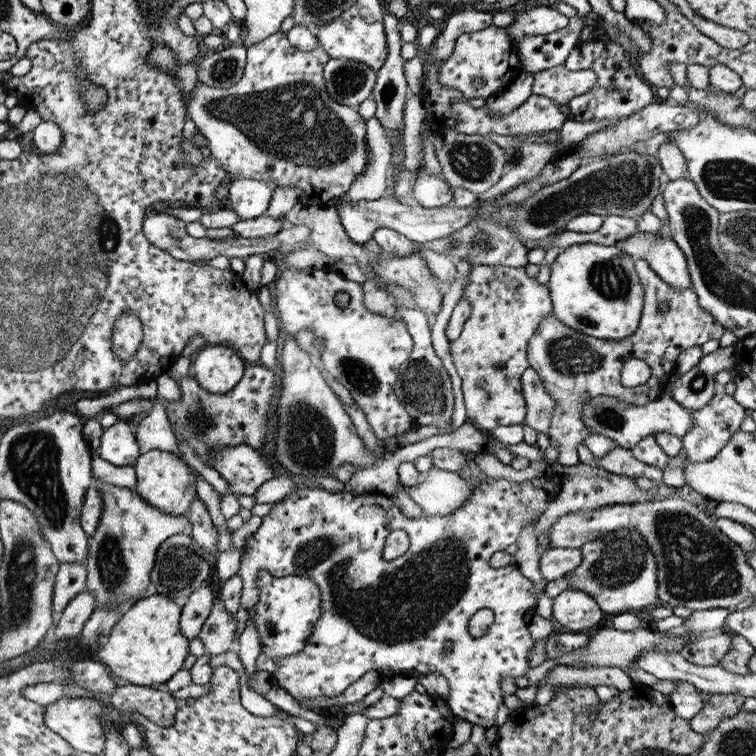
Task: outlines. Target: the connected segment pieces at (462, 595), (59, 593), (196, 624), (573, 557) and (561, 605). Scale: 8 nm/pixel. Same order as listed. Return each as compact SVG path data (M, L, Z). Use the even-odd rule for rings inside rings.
M477 468L480 478L484 480L479 483L470 494L471 498L461 504L457 510L446 515L428 515L421 513L416 518L408 518L401 514L399 508L391 502L390 498L383 494L362 493L360 495L350 494L345 490L340 492L329 492L325 489L313 488L313 490L299 490L291 496L287 496L287 500L273 503L271 512L262 516L261 522L257 530L247 539L244 552L241 552L240 567L237 576L241 578L240 590L240 606L249 610L258 601L257 583L261 583L264 578L282 577L285 575L305 575L308 576L320 590L320 613L319 618L313 625L311 634L307 637L307 641L301 650L284 657L275 657L274 672L271 675L271 684L277 688L281 688L288 692L296 701L306 702L306 700L314 700L315 698L328 698L329 696L339 696L352 682L355 682L365 672L370 670L377 671L381 677L386 678L393 674L405 672L407 674L427 674L437 673L446 678L448 682L448 696L445 698L449 710L454 716L464 718L470 724L481 726L485 730L495 724L495 712L497 707L502 704L501 684L499 680L503 676L511 676L511 678L526 677L525 672L530 668L528 665L528 650L533 646L530 632L527 630L527 618L532 614L536 604L536 588L533 582L525 578L521 573L513 570L512 565L503 568L493 568L488 565L489 557L497 551L504 551L509 545L515 544L519 533L524 526L530 523L532 516L540 516L545 510L557 499L559 492L558 477L550 474L548 471L536 478L525 480L521 483L506 480L505 478L493 478L485 475L485 472ZM393 530L404 530L407 534L409 548L397 558L393 560L385 560L382 554L385 536ZM479 609L489 609L493 614L493 619L485 629L482 636L473 637L467 632L467 621L470 616ZM451 643L449 649L444 653L443 645Z
M59 563L52 586L52 617L57 620L63 607L86 588L86 564Z
M206 582L194 590L188 596L187 602L180 608L179 628L188 640L198 636L201 625L210 613L213 599L213 592Z
M547 548L540 553L538 569L545 582L563 577L580 565L582 559L578 548Z
M565 589L552 599L551 620L558 631L583 633L601 620L602 610L586 592Z

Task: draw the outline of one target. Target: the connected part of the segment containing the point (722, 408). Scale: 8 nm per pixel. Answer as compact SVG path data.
M717 390L710 402L699 410L688 410L691 415L691 428L681 439L682 448L685 449L686 459L690 463L711 460L729 440L739 431L739 424L745 418L747 411L739 406L731 396Z

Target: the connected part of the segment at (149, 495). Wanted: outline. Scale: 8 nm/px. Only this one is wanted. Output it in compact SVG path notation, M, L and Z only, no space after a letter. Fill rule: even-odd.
M148 450L136 458L132 467L136 478L134 491L143 502L166 515L187 514L189 505L195 499L196 481L201 476L195 474L177 455L162 450Z

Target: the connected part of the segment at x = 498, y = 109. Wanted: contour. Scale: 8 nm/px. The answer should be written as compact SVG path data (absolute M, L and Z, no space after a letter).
M521 72L508 86L487 97L483 107L488 110L490 117L502 117L517 108L519 103L525 102L525 99L531 95L531 83L532 75Z

